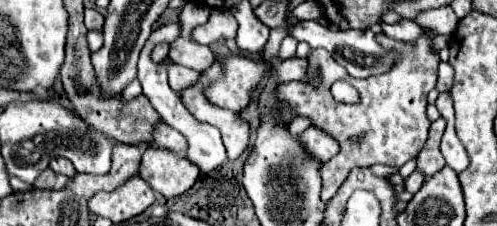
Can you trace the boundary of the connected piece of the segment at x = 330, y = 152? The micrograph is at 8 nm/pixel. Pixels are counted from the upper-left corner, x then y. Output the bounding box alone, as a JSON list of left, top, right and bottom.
[299,129,339,163]

